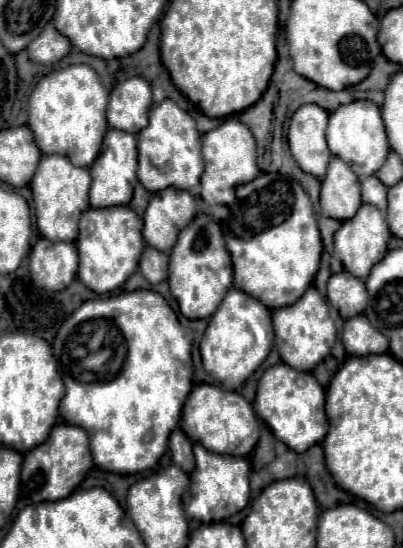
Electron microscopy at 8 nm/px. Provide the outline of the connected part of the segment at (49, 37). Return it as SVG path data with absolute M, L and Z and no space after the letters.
M46 24L42 34L34 38L34 42L30 42L28 46L30 60L38 64L54 64L62 60L68 52L70 52L70 40L58 34L58 30L52 24Z

